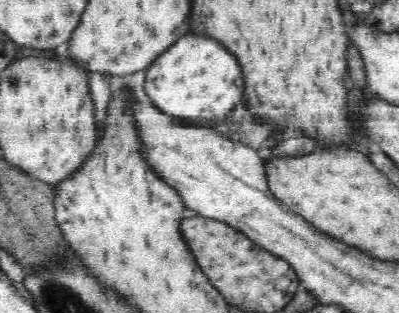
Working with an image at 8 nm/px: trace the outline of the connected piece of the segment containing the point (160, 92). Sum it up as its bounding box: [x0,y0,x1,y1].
[144,34,244,127]

